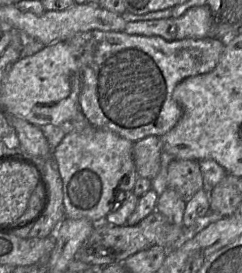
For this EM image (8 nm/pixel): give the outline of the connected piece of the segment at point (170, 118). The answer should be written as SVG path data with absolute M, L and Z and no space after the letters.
M100 30L78 33L65 42L68 42L81 72L80 111L95 128L112 131L133 143L151 135L162 137L178 123L182 109L173 99L176 85L187 77L213 70L226 45L226 41L219 38L168 41L160 36Z

